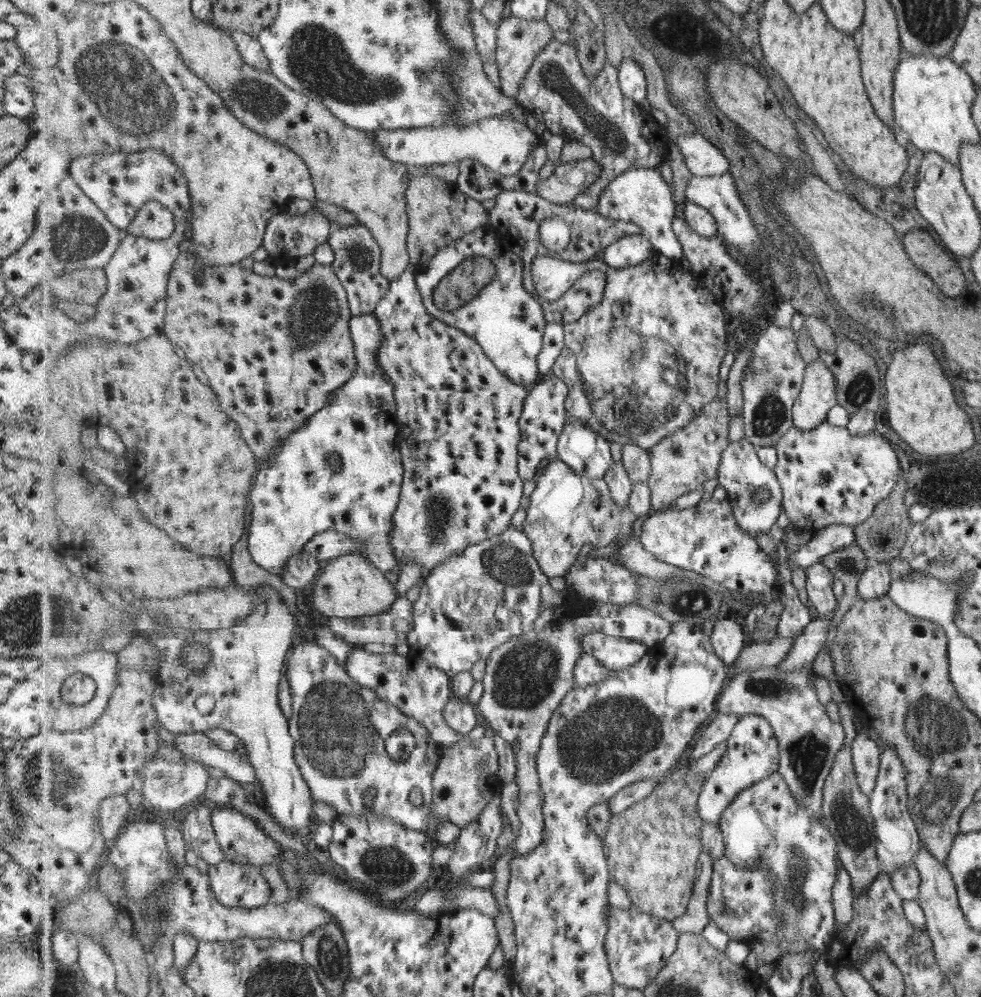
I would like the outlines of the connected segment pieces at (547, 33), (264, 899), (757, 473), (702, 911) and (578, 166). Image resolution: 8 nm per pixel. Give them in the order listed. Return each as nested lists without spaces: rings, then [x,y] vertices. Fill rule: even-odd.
[[[507,17],[498,26],[498,47],[496,52],[500,75],[502,76],[502,91],[509,98],[517,99],[521,92],[521,84],[525,81],[528,71],[533,67],[537,56],[548,47],[553,38],[553,30],[545,20],[525,21],[516,17]]]
[[[229,858],[219,864],[209,866],[209,878],[212,882],[213,894],[226,907],[239,909],[261,909],[271,902],[271,886],[267,878],[261,874],[261,865],[241,864]]]
[[[746,438],[739,442],[732,442],[722,455],[720,468],[718,470],[719,485],[726,489],[731,505],[733,506],[736,520],[740,528],[750,536],[768,534],[769,530],[777,525],[777,520],[784,511],[784,493],[774,469],[769,468],[758,455],[757,446]],[[769,486],[772,498],[761,505],[756,504],[754,494],[759,488]]]
[[[703,850],[697,868],[696,887],[693,888],[691,902],[683,916],[671,920],[673,928],[681,933],[703,934],[705,927],[710,923],[707,902],[709,888],[713,878],[714,860],[707,850]]]
[[[593,158],[559,164],[551,176],[538,183],[536,193],[558,205],[573,203],[601,178],[601,171],[603,166]]]

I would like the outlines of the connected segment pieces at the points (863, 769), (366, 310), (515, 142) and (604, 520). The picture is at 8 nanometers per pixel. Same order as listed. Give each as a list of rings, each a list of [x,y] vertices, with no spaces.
[[[863,730],[855,736],[852,752],[859,786],[870,796],[874,793],[877,778],[880,776],[882,750],[879,741],[870,740],[867,732]]]
[[[365,224],[336,227],[328,243],[336,254],[336,259],[331,265],[335,268],[340,282],[348,292],[352,316],[372,314],[391,287],[390,281],[380,270],[383,255],[381,255],[381,247],[379,247],[375,235]]]
[[[506,115],[479,120],[477,124],[465,127],[441,124],[414,129],[381,129],[374,134],[389,159],[403,163],[410,169],[446,162],[459,164],[471,158],[481,161],[489,169],[501,175],[517,175],[528,162],[529,155],[543,145],[541,136],[537,136],[530,123],[514,121]]]
[[[559,458],[545,465],[536,485],[530,496],[524,532],[532,540],[537,563],[549,578],[567,576],[583,546],[609,546],[619,537],[638,531],[639,517],[631,508],[622,508],[613,501],[607,481],[587,479]]]

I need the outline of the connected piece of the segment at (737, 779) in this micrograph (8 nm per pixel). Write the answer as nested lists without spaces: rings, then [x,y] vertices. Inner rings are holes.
[[[756,713],[740,716],[732,735],[728,738],[726,751],[711,772],[706,773],[705,787],[698,801],[701,818],[709,824],[720,824],[726,808],[741,792],[761,783],[778,773],[781,768],[780,740],[777,739],[772,722]]]

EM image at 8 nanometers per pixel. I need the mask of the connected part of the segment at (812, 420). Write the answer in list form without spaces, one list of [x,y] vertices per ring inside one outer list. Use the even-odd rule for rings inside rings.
[[[821,357],[808,364],[800,398],[793,407],[794,426],[815,430],[838,405],[836,374]]]

